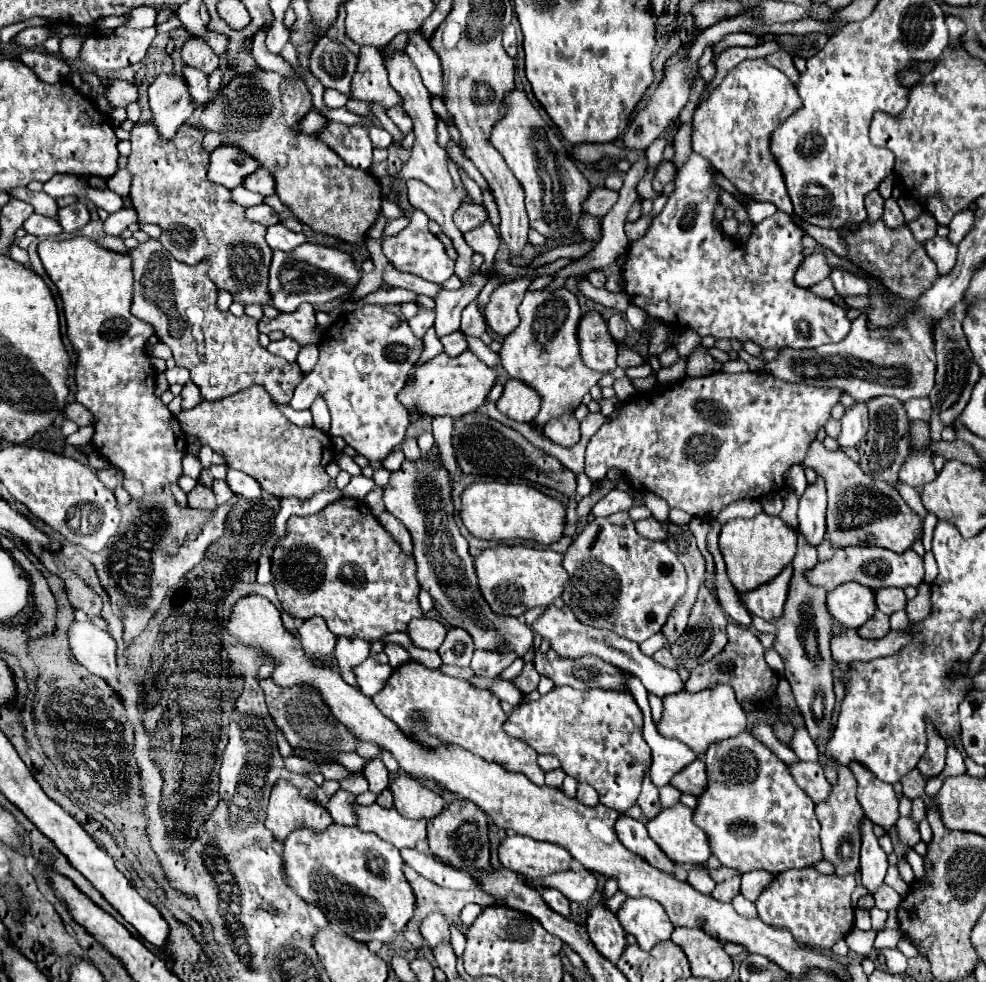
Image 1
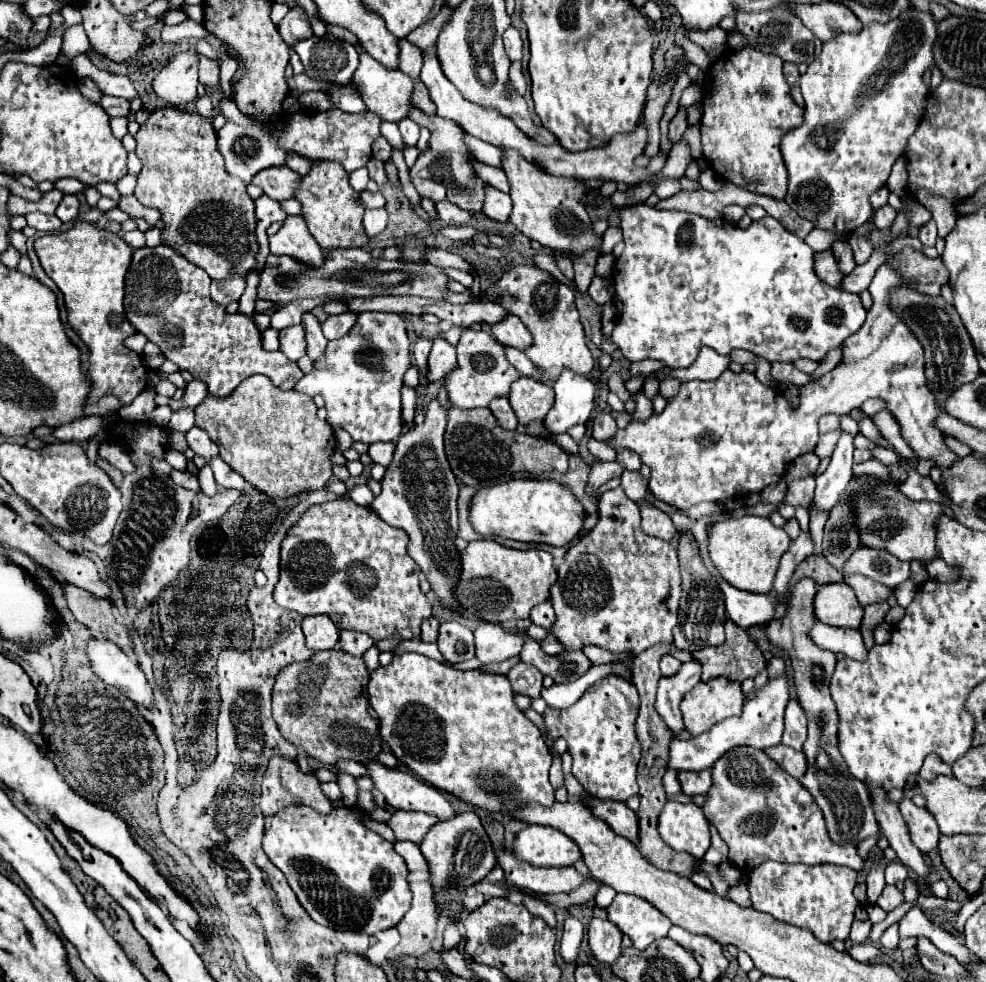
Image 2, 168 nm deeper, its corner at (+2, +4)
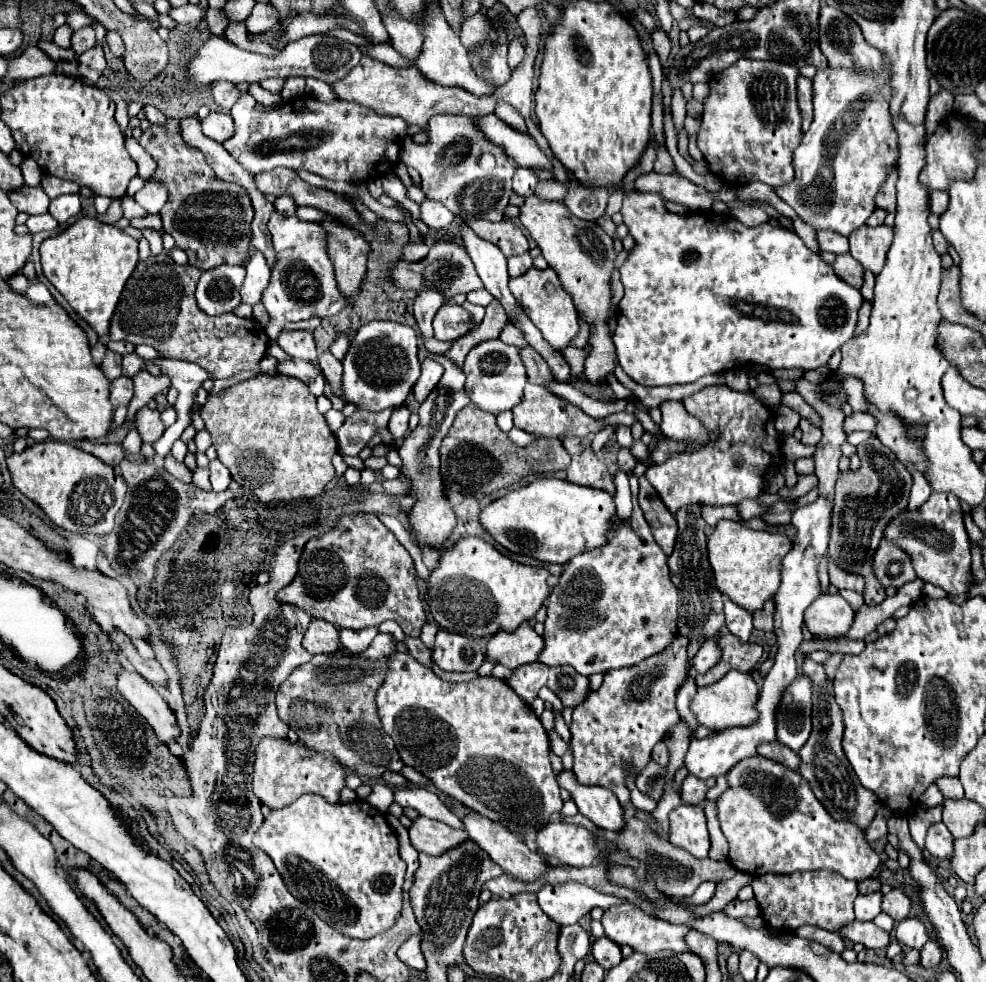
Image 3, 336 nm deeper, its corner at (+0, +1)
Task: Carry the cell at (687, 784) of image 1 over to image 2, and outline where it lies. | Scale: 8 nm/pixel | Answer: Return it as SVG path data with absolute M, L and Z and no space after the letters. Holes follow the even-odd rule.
M690 771L690 773L678 773L678 781L682 785L682 791L686 795L706 795L712 781L710 781L710 771Z

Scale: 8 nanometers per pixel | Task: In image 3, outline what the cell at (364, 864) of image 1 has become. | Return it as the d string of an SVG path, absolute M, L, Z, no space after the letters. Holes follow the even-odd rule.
M304 794L290 806L272 810L256 830L254 844L272 858L288 892L312 908L326 924L340 928L340 932L352 938L372 938L396 924L402 908L406 864L398 854L398 838L394 830L382 812L366 800L330 804L322 796Z

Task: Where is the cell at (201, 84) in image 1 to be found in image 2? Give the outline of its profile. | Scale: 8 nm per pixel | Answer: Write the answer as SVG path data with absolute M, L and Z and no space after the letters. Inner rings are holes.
M208 95L196 99L196 109L198 109L198 113L204 115L204 117L212 117L212 115L214 115L214 107L212 107L212 101L210 101Z

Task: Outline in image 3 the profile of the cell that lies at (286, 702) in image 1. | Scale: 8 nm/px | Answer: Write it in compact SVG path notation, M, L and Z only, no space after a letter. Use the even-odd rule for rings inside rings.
M378 634L366 652L354 654L340 648L330 654L330 664L316 666L308 662L296 668L276 692L280 718L298 734L302 744L316 752L332 752L358 776L380 778L386 770L400 772L404 762L398 756L392 738L384 732L376 708L376 692L384 684L388 660L394 652L394 638L390 634Z

